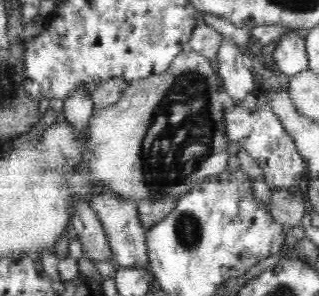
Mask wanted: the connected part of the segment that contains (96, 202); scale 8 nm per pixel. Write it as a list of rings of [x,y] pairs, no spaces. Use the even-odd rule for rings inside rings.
[[[97,194],[89,206],[97,213],[97,218],[106,234],[112,258],[120,265],[141,265],[149,267],[146,245],[146,229],[139,222],[139,215],[136,214],[137,201],[119,200],[112,194]]]

